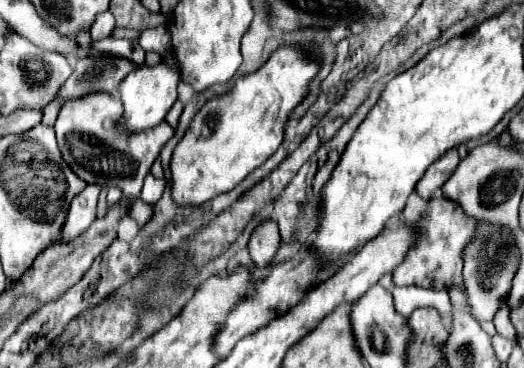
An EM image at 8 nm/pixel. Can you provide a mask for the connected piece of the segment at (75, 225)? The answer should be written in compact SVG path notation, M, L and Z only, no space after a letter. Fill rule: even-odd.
M88 183L86 189L72 199L64 227L60 229L60 237L56 243L68 243L76 239L88 229L88 225L92 225L92 221L96 219L96 203L100 191L102 191L100 185Z

